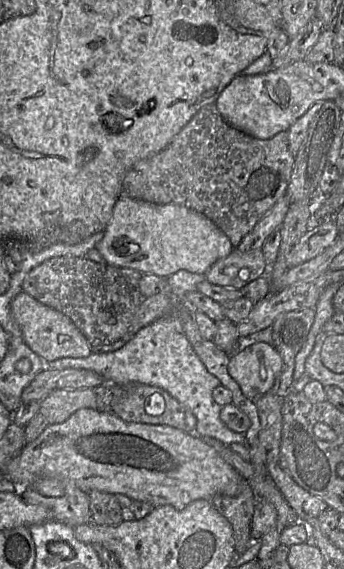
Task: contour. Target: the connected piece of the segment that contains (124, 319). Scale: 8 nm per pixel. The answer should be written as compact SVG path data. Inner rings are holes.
M61 256L49 259L32 269L25 276L22 289L43 305L69 317L87 338L94 353L112 352L122 348L140 329L163 316L172 315L178 318L185 335L207 370L220 380L222 386L232 392L233 404L249 417L251 425L245 433L246 445L250 450L255 450L260 431L260 417L256 401L247 398L240 385L230 376L228 372L230 355L221 350L213 341L217 333L216 322L203 312L194 311L186 299L179 298L172 291L166 277L115 267L107 263L98 263L87 257Z

